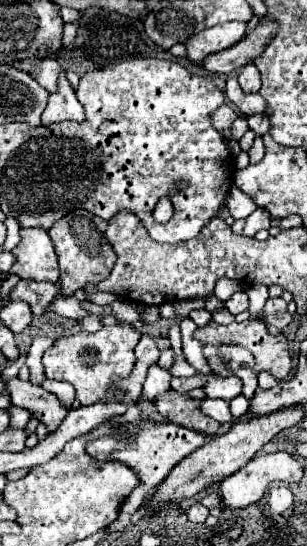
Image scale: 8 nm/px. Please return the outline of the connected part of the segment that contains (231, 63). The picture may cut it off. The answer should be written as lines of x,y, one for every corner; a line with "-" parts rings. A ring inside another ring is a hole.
261,19
261,23
255,27
255,31
251,35
247,35
237,45
225,49
221,53
207,55
201,63
201,67
211,73
231,73
231,71
239,69
239,67
247,65
253,57
261,55
263,47
275,35
273,31
275,31
275,23
269,19
265,23
265,19

